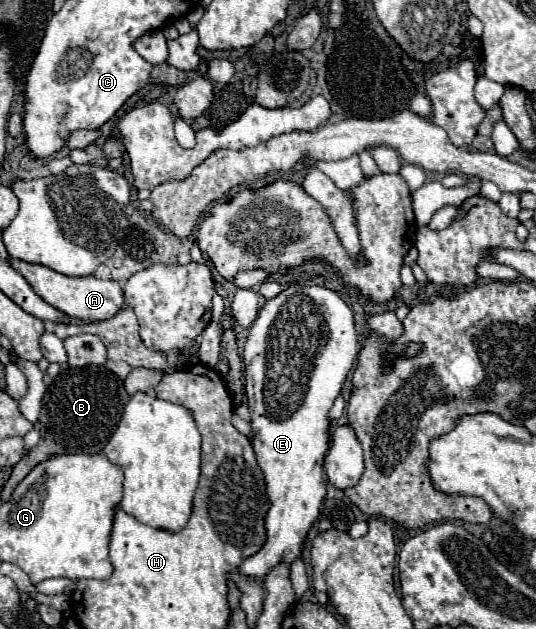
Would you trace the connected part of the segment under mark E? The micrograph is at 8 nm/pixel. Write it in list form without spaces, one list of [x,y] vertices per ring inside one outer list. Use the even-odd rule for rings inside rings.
[[[287,287],[277,297],[265,301],[259,311],[257,321],[249,329],[245,343],[243,363],[245,363],[245,395],[251,411],[253,427],[253,449],[259,467],[265,475],[267,495],[271,499],[271,509],[265,517],[267,541],[259,553],[245,559],[239,571],[243,575],[263,579],[267,571],[279,561],[291,563],[301,555],[303,539],[319,515],[321,501],[325,497],[323,483],[323,457],[329,449],[329,421],[327,411],[339,397],[341,387],[357,359],[359,339],[355,331],[355,321],[351,309],[339,295],[327,287]]]

